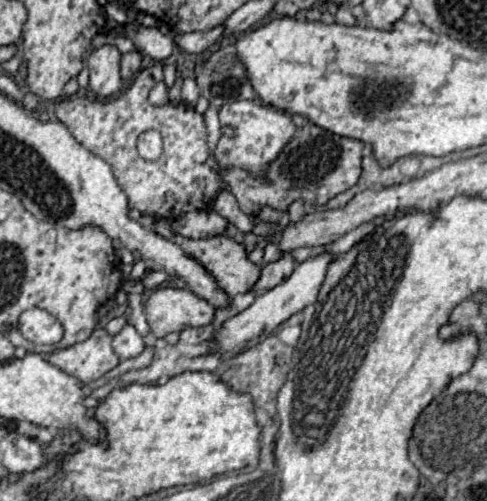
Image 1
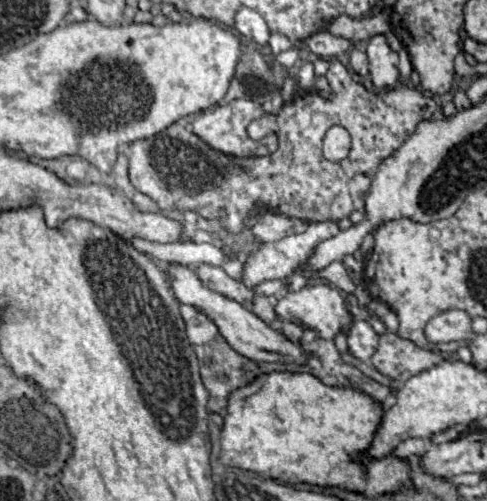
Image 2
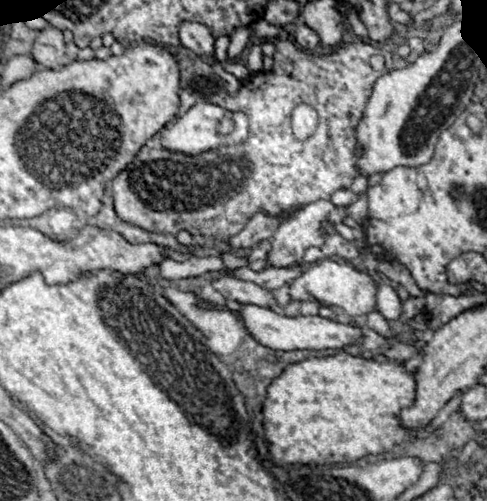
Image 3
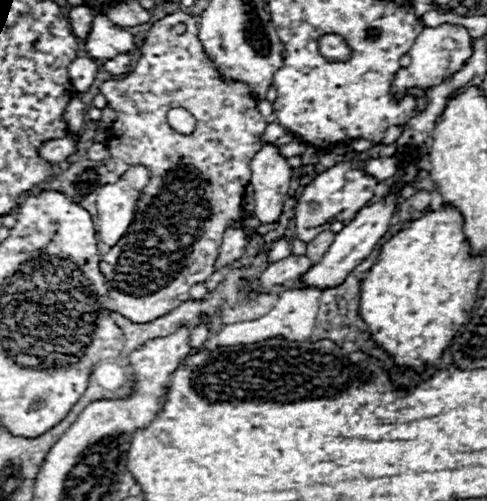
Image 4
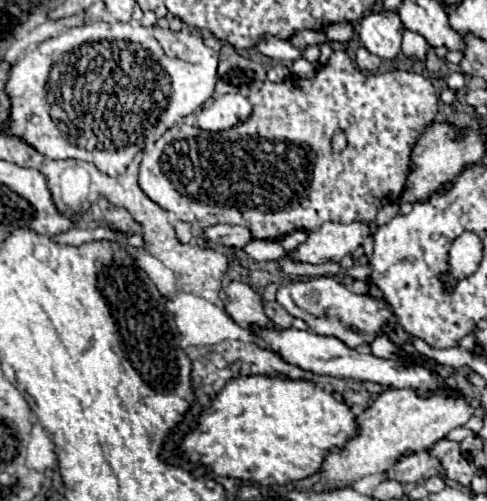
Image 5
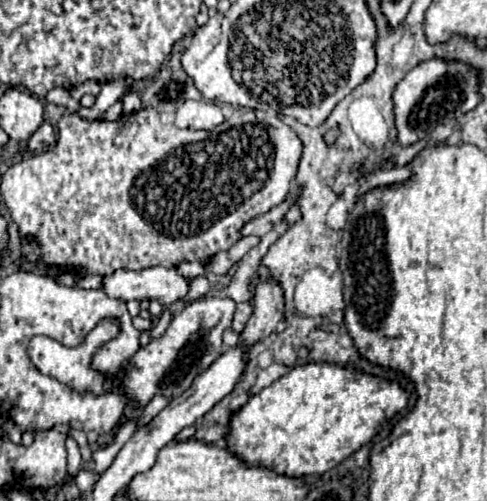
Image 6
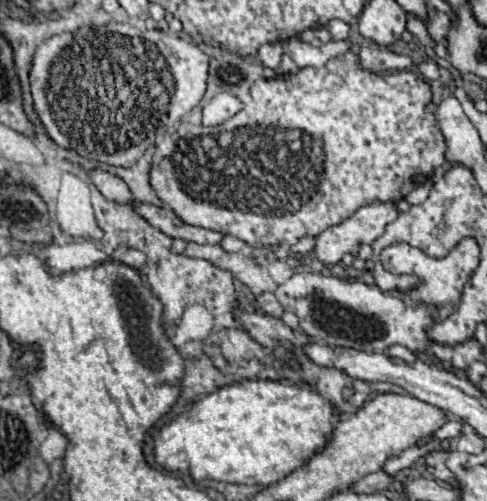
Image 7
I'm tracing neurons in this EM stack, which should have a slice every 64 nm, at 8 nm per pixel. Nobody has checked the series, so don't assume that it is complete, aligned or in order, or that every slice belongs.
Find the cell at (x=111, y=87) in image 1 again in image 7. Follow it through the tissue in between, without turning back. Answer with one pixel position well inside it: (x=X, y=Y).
(x=383, y=21)

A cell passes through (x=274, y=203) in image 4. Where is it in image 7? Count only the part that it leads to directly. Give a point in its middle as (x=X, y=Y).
(x=368, y=224)

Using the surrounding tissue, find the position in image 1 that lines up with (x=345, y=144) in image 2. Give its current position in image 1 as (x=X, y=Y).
(x=141, y=144)

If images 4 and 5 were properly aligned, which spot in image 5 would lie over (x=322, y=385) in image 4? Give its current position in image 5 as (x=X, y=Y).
(x=151, y=376)

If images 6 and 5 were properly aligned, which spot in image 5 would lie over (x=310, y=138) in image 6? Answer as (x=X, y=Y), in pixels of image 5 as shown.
(x=133, y=181)

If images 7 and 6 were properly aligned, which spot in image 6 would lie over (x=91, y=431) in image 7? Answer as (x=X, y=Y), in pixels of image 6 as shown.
(x=460, y=342)

